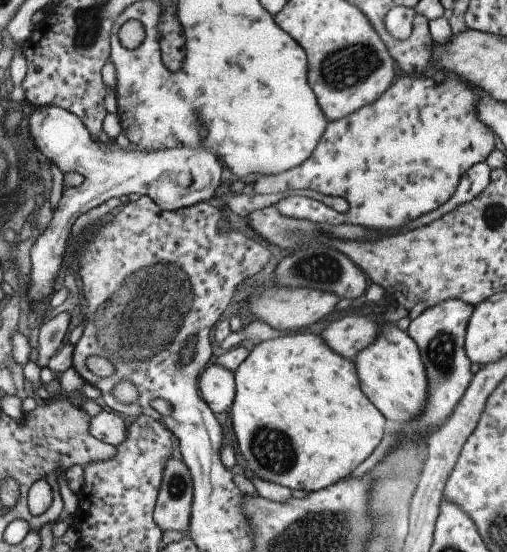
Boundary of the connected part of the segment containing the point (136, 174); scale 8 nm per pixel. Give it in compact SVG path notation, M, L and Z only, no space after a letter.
M53 105L34 107L27 118L27 130L34 147L51 163L61 174L67 172L77 172L83 176L83 182L76 187L62 187L61 196L57 207L52 212L45 230L36 238L30 249L30 271L29 283L26 288L25 297L30 303L39 303L51 294L53 282L61 262L63 262L63 252L69 236L71 225L82 213L95 208L98 204L117 196L123 198L130 192L149 197L161 210L176 211L182 208L193 206L200 202L207 202L215 194L215 190L221 184L221 162L209 150L203 146L195 149L187 147L175 147L170 149L159 149L158 151L145 151L137 148L109 150L94 141L81 121L70 112Z

